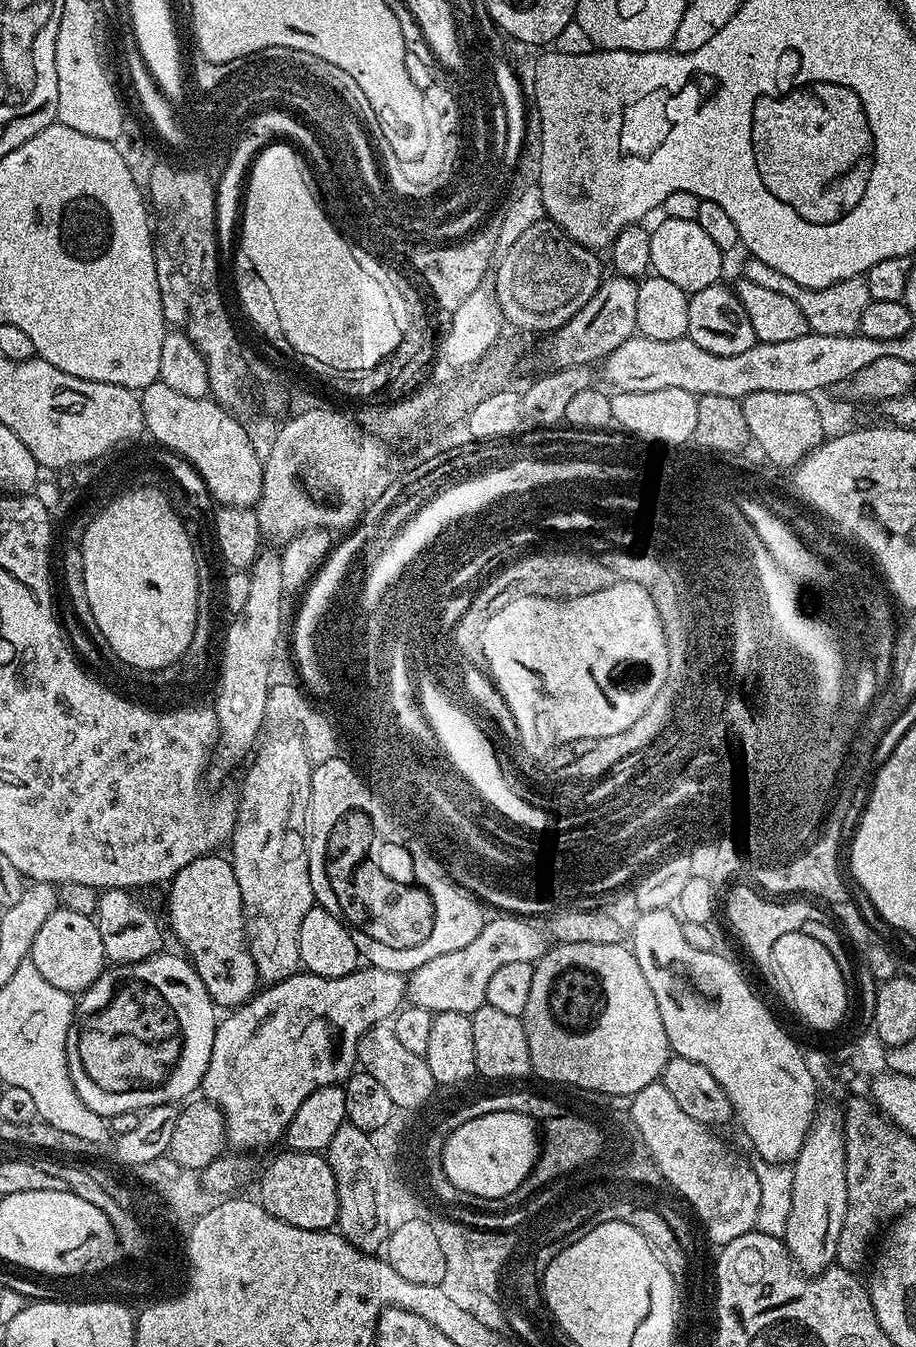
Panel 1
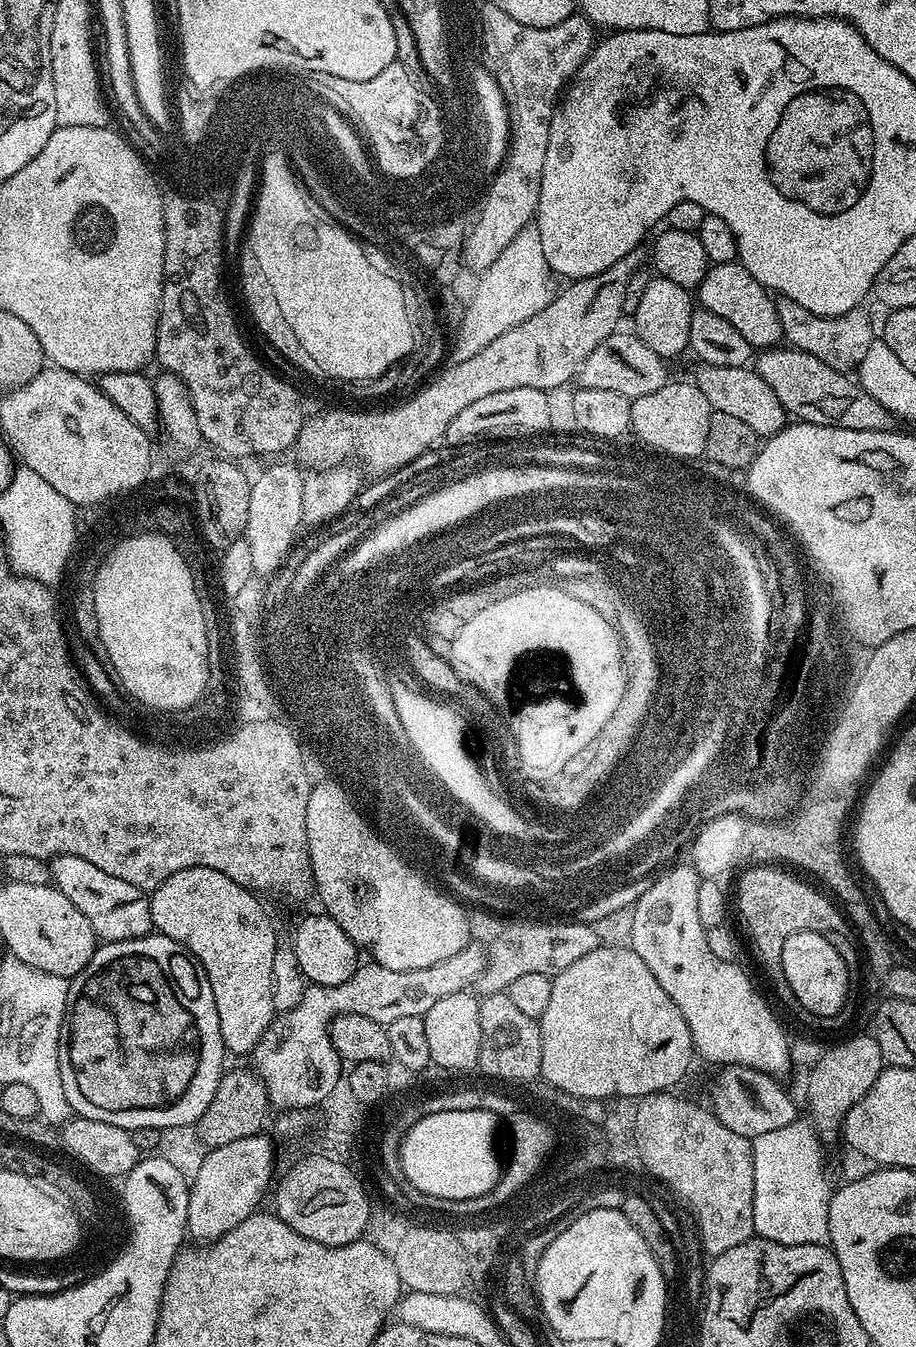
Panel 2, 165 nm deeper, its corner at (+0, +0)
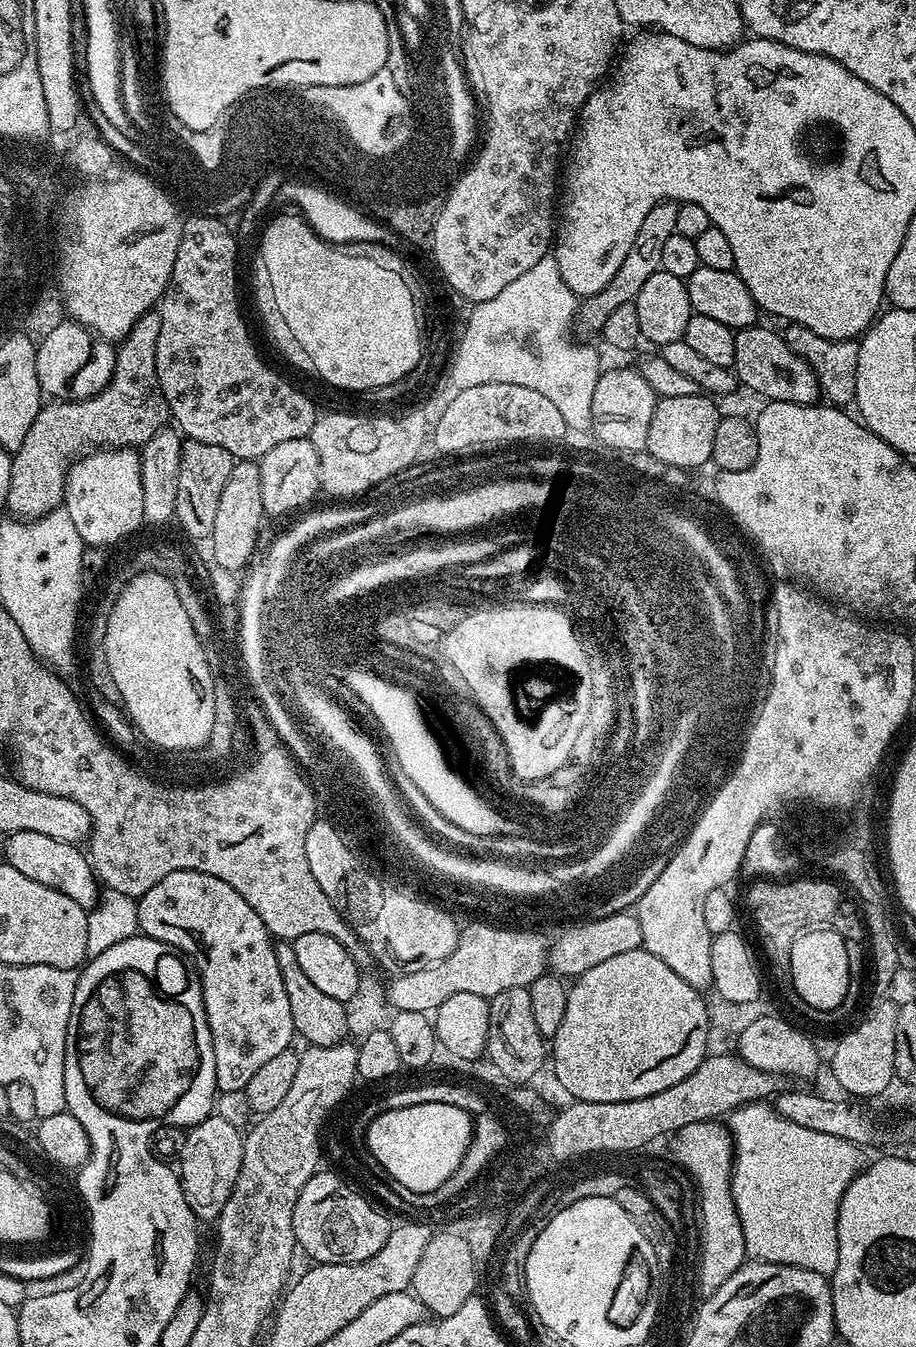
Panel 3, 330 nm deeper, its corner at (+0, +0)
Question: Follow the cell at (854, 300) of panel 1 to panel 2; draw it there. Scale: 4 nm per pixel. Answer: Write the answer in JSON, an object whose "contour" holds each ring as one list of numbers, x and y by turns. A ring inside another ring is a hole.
{"contour":[[776,296,778,322,782,322,784,340,799,352,814,354,826,366,834,366,834,370,851,373,859,369,862,358,866,358,866,350,870,350,873,340,877,339,878,332,872,329,872,320,864,313,863,307,850,310,841,316,819,316,810,314,810,310,798,306,785,296]]}

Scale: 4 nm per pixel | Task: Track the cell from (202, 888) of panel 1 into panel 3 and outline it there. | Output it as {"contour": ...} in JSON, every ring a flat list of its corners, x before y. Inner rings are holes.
{"contour":[[194,870,166,874,136,905,139,931,190,958,200,974,206,1022,214,1042,217,1093,243,1092,258,1066,293,1043,296,1027,278,970,276,944,262,918,234,886]]}

